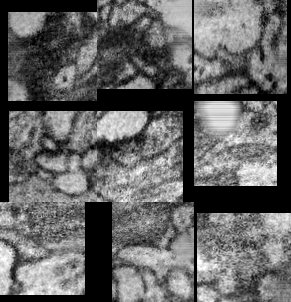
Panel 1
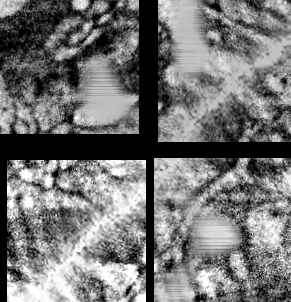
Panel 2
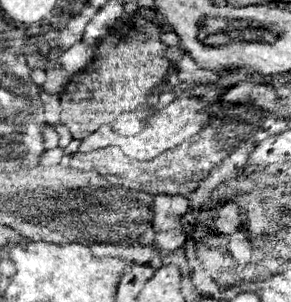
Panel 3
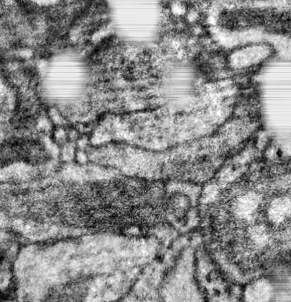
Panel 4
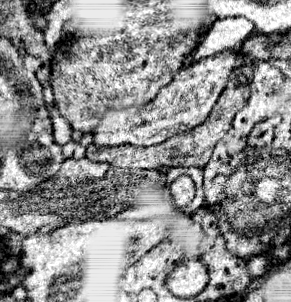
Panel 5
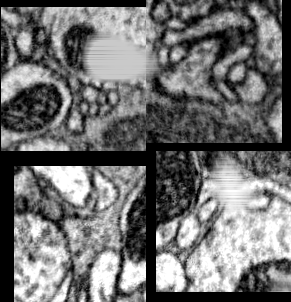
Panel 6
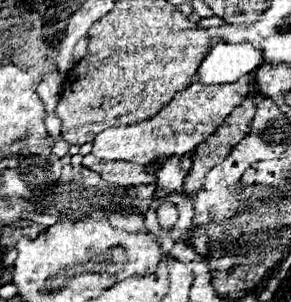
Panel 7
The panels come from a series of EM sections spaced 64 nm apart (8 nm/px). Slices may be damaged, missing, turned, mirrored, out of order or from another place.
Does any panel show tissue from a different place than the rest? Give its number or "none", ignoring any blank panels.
6

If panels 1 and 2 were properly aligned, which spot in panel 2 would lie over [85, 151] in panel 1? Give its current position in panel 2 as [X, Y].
[45, 129]

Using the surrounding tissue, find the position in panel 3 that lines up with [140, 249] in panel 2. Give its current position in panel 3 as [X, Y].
[143, 238]

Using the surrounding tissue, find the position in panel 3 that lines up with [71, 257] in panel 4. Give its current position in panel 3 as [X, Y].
[55, 262]

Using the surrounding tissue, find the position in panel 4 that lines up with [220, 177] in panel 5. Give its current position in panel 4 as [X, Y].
[226, 194]

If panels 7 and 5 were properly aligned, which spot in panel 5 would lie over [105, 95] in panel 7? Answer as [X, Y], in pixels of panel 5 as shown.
[95, 75]

